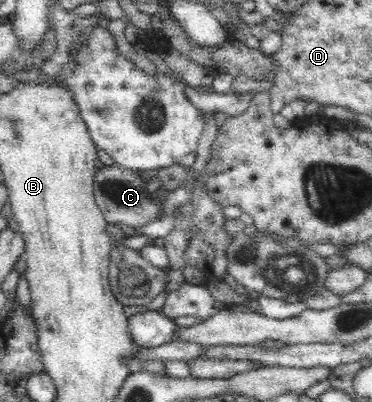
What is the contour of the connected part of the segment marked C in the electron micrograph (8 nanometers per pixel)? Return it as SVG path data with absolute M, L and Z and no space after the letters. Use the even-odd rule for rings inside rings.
M115 163L104 166L94 175L93 192L108 224L126 225L141 230L148 223L161 220L163 217L163 201L167 194L163 190L162 182L146 173L127 169Z

